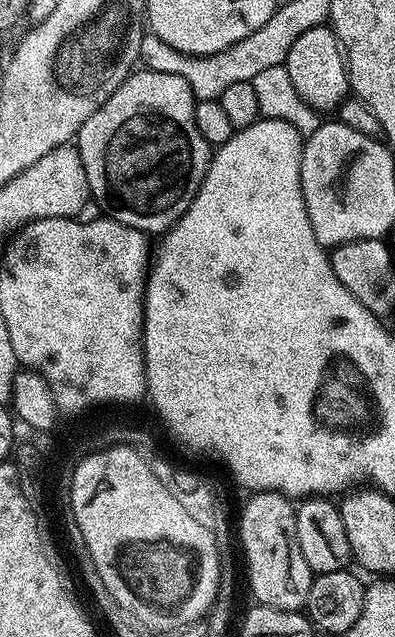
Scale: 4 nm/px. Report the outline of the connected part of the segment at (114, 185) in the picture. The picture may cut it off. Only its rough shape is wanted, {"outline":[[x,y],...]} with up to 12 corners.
{"outline":[[139,69],[74,136],[107,218],[167,232],[212,163],[197,98]]}

